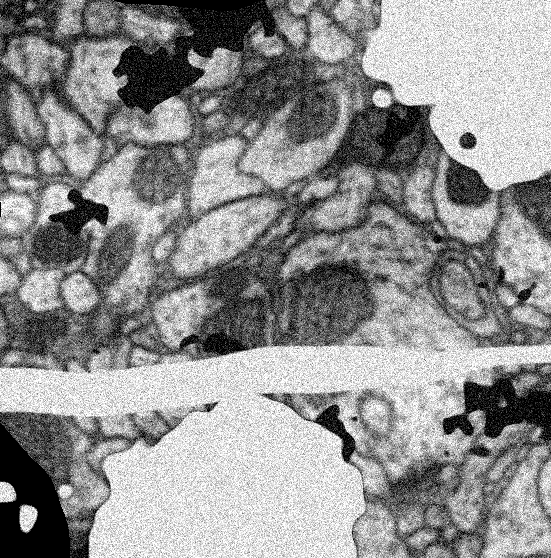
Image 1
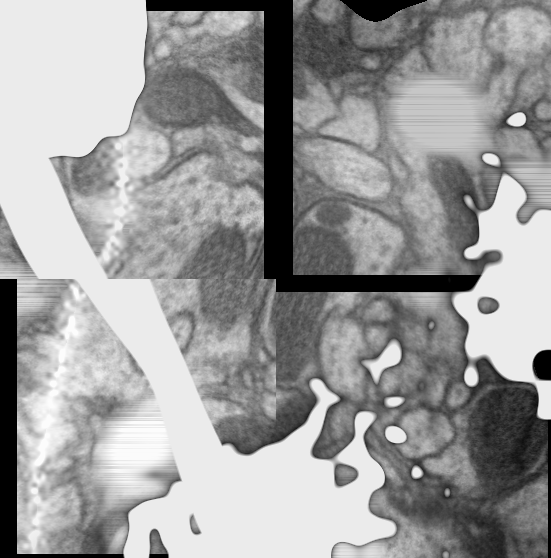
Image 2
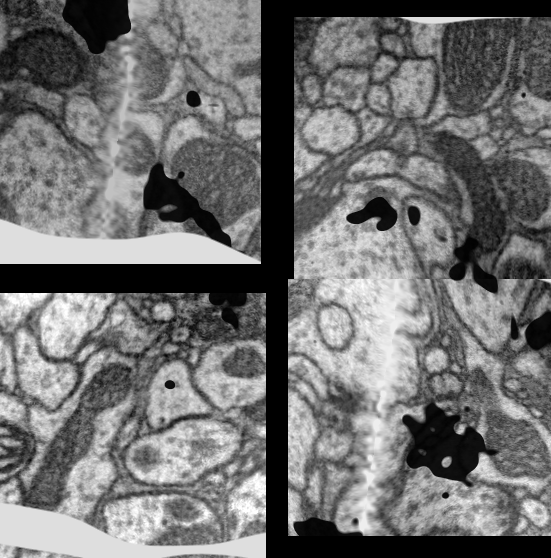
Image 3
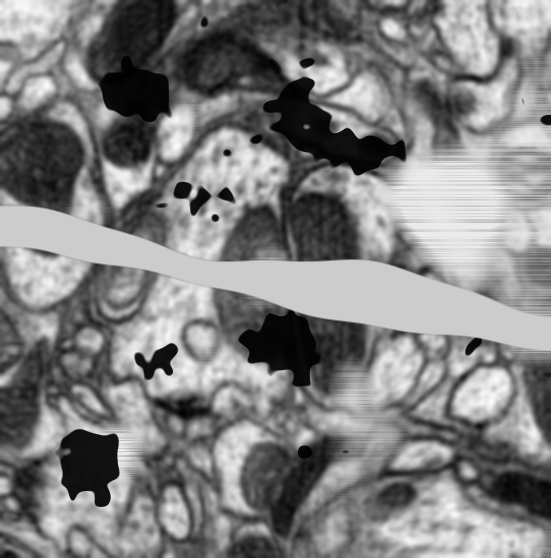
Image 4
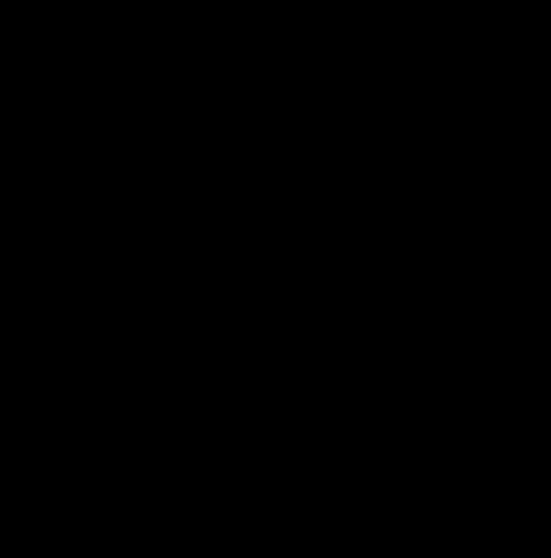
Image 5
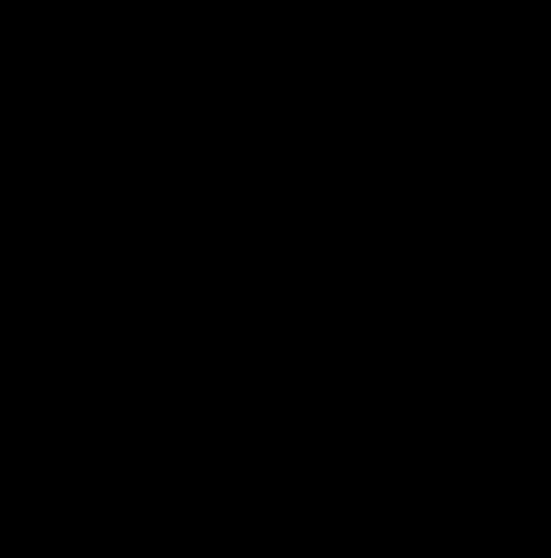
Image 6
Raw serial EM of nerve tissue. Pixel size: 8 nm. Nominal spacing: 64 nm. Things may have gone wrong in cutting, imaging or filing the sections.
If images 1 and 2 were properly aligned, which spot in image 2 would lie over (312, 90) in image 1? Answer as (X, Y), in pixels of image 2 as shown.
(252, 57)

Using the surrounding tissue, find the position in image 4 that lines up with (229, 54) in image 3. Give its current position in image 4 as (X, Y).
(19, 35)

